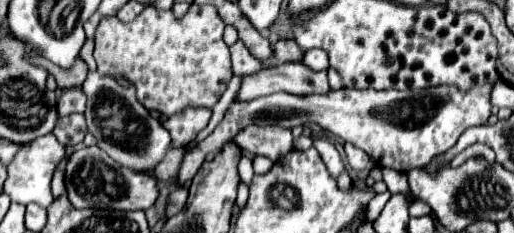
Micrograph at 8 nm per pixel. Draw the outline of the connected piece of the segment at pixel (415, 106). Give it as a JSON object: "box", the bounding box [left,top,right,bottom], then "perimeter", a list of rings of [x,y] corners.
{"box":[178,85,492,185],"perimeter":[[[476,85],[470,91],[462,93],[456,87],[432,87],[432,89],[410,89],[410,91],[396,91],[396,89],[386,89],[386,91],[376,91],[376,89],[338,89],[338,91],[330,91],[326,95],[306,95],[306,97],[298,97],[298,95],[290,95],[290,93],[272,93],[266,97],[258,97],[252,101],[244,101],[244,103],[232,103],[222,119],[222,123],[202,141],[198,143],[190,153],[186,153],[182,167],[180,167],[180,175],[178,181],[180,185],[184,185],[188,179],[192,179],[196,175],[196,171],[200,169],[200,165],[206,161],[208,155],[216,155],[218,151],[222,151],[224,143],[228,143],[242,127],[254,123],[254,125],[282,125],[282,127],[296,127],[296,125],[306,125],[306,123],[318,123],[320,127],[328,129],[330,133],[342,137],[344,141],[352,143],[354,147],[366,151],[378,165],[382,167],[390,167],[396,171],[410,171],[416,167],[426,167],[430,163],[430,159],[438,153],[448,151],[458,137],[474,125],[484,125],[486,119],[490,117],[490,89],[492,85]]]}

